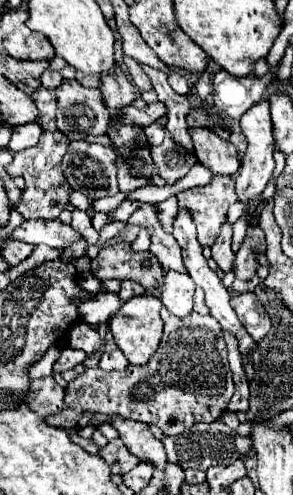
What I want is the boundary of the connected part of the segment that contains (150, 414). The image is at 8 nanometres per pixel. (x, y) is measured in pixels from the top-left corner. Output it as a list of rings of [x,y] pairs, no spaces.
[[[165,308],[161,310],[161,318],[165,322],[163,340],[155,352],[155,356],[147,362],[147,366],[127,366],[125,370],[101,370],[101,368],[87,368],[75,380],[67,384],[65,390],[65,404],[63,410],[57,414],[49,414],[45,422],[57,428],[75,428],[81,412],[97,412],[95,424],[107,422],[109,414],[121,414],[131,420],[139,420],[145,424],[155,424],[163,430],[165,436],[177,436],[187,430],[193,422],[213,422],[221,416],[233,396],[233,378],[231,374],[219,374],[219,362],[227,364],[227,350],[225,340],[219,336],[219,322],[213,316],[199,316],[197,312],[189,314],[189,318],[173,318]]]

